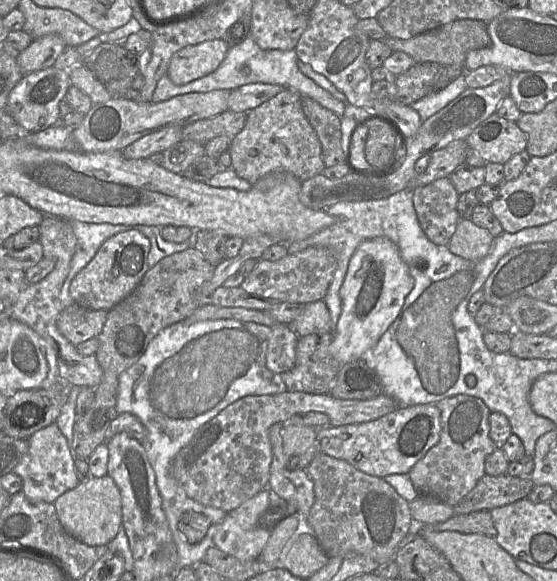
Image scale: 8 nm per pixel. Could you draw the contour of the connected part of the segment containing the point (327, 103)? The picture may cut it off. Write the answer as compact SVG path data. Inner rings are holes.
M248 36L241 43L229 47L219 67L202 78L193 80L185 85L175 85L167 74L161 77L153 91L151 102L159 103L188 93L205 93L220 89L233 91L250 83L266 83L281 85L284 88L296 91L301 96L310 97L335 113L339 118L343 117L345 115L345 103L336 99L328 91L305 76L298 67L298 61L299 58L295 50L264 50L258 46L251 36Z

